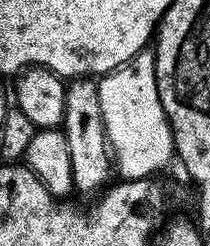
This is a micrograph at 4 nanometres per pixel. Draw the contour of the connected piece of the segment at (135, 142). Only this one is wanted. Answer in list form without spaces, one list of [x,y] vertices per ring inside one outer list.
[[[142,52],[131,57],[125,65],[103,74],[97,89],[102,103],[102,119],[106,123],[106,135],[114,158],[114,169],[123,180],[143,181],[174,161],[176,144],[158,95],[155,52]]]

